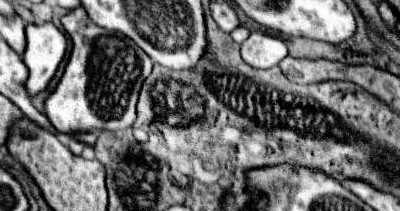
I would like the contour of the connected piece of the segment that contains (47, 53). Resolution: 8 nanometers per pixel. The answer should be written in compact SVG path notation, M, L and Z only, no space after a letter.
M52 21L48 23L28 23L26 25L26 53L24 63L30 71L26 81L26 89L30 95L36 95L46 89L50 79L54 77L64 53L68 39L62 29L58 29Z

